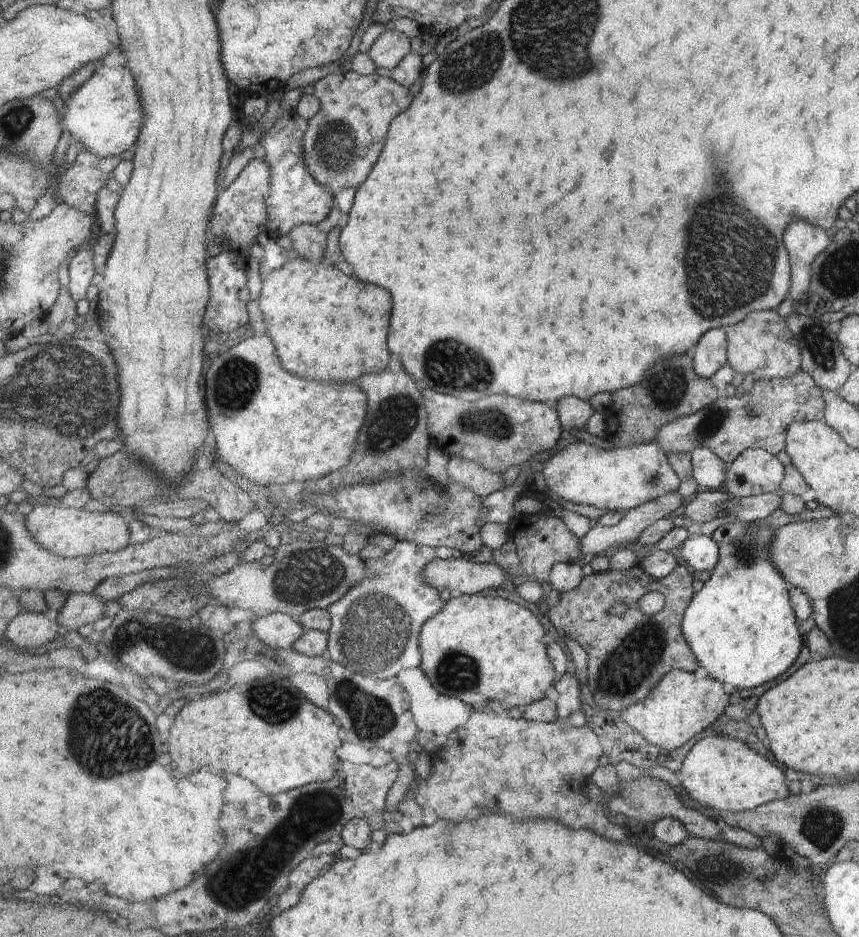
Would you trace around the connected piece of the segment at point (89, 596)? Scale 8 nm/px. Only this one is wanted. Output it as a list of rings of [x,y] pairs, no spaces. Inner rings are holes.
[[[75,593],[68,597],[54,617],[65,630],[77,631],[81,626],[95,624],[103,618],[105,602],[95,593]]]

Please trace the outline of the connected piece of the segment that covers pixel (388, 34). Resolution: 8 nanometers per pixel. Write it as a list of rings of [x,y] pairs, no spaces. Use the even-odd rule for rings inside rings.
[[[386,30],[374,41],[368,52],[381,68],[381,73],[388,74],[411,54],[411,40],[399,30]]]

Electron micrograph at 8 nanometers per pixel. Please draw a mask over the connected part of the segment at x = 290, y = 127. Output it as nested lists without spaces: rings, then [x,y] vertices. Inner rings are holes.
[[[295,110],[281,115],[260,142],[272,176],[272,195],[267,199],[270,213],[267,234],[276,240],[289,235],[299,225],[321,224],[336,204],[334,194],[310,173],[306,165],[303,139],[308,126],[308,120]]]

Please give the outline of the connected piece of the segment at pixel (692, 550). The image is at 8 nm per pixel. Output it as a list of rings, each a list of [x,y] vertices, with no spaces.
[[[692,535],[681,546],[681,556],[695,575],[703,570],[711,572],[718,563],[718,545],[711,536]]]

